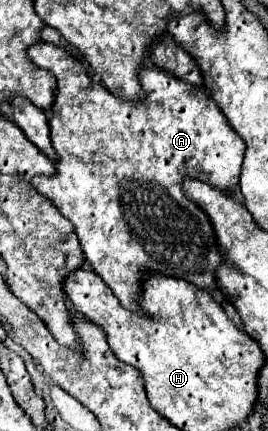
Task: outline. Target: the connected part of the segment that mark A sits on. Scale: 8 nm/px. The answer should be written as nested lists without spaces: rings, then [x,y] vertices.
[[[36,42],[28,48],[28,56],[36,66],[48,70],[56,78],[54,102],[48,112],[50,140],[56,152],[56,174],[34,176],[32,186],[42,196],[50,198],[50,202],[60,208],[60,214],[74,224],[84,258],[92,270],[106,282],[124,308],[138,308],[136,292],[146,270],[188,280],[202,290],[216,288],[214,274],[220,256],[212,224],[208,216],[182,194],[182,178],[194,176],[222,190],[234,190],[238,184],[238,168],[246,144],[242,144],[242,138],[230,128],[218,104],[214,104],[202,88],[154,64],[144,64],[138,70],[144,98],[126,100],[108,92],[102,83],[93,88],[84,66],[68,60],[68,52],[54,44]]]

